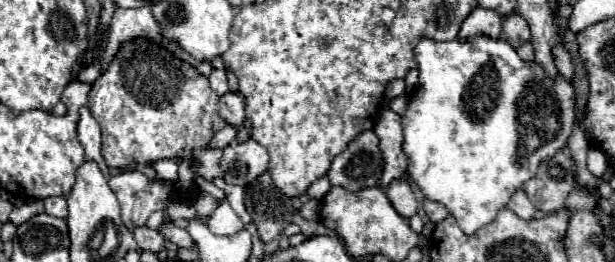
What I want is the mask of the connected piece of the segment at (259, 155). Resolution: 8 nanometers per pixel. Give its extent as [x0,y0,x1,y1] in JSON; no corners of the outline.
[220,140,268,186]

